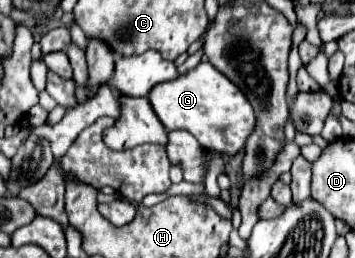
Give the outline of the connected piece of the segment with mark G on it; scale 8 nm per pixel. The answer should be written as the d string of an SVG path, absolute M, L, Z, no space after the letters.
M199 63L187 75L179 75L169 83L159 83L149 93L149 101L167 131L187 129L197 137L201 147L215 149L221 155L237 155L243 151L247 137L257 125L255 111L247 97L209 63Z

